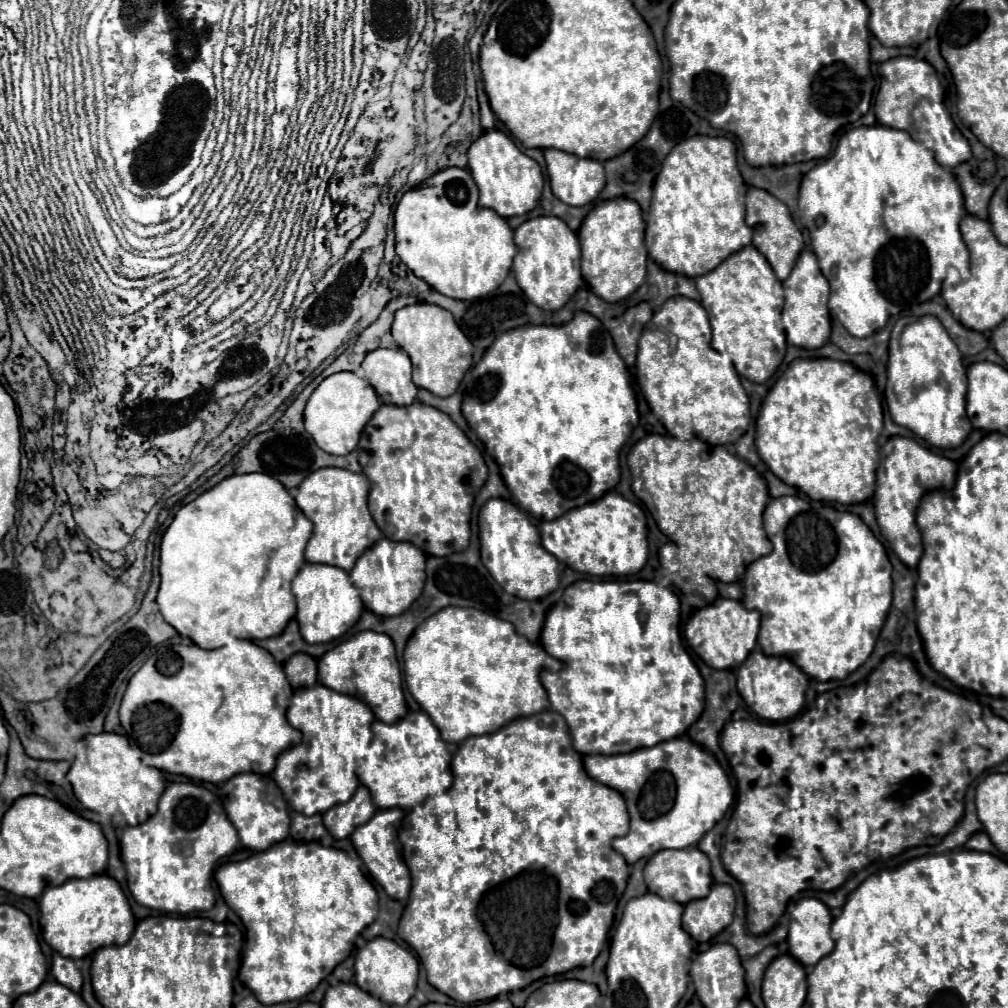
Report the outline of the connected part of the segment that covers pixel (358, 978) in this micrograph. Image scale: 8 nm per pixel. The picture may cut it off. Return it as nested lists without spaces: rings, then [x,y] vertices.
[[[374,937],[368,941],[366,947],[362,947],[356,955],[356,965],[354,965],[354,981],[362,991],[368,991],[370,995],[376,995],[382,1003],[388,1005],[406,1005],[410,997],[416,991],[416,979],[418,979],[418,961],[416,957],[400,947],[398,943],[384,939],[384,937]]]

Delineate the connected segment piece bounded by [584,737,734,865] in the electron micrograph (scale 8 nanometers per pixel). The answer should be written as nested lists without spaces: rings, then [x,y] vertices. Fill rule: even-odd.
[[[688,737],[668,739],[650,749],[638,749],[626,755],[586,755],[584,769],[592,779],[620,791],[620,795],[626,799],[630,813],[630,831],[624,837],[616,837],[612,841],[612,847],[626,859],[628,865],[634,865],[642,857],[652,857],[662,849],[684,849],[696,845],[702,835],[708,833],[724,817],[734,801],[730,781],[714,755],[710,755]]]

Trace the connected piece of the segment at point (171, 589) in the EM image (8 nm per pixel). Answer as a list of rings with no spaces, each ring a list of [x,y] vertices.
[[[262,473],[232,475],[232,477],[224,479],[216,487],[212,487],[210,491],[202,493],[192,503],[184,505],[176,513],[172,525],[166,529],[166,533],[162,537],[162,543],[160,543],[160,577],[162,577],[162,583],[160,583],[158,599],[156,599],[160,613],[180,635],[192,639],[202,649],[222,647],[226,643],[228,635],[240,637],[240,639],[268,639],[268,637],[280,635],[284,631],[284,627],[288,625],[288,621],[296,615],[296,601],[294,601],[294,595],[290,591],[290,583],[296,577],[298,569],[304,565],[304,547],[306,547],[310,535],[312,535],[312,521],[304,517],[304,513],[296,507],[294,499],[290,497],[290,493],[284,489],[284,485],[280,481],[272,479],[270,475],[262,475]]]

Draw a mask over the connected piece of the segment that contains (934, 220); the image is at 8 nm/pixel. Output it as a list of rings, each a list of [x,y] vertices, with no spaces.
[[[872,125],[872,127],[856,127],[856,129],[850,129],[848,133],[844,133],[832,153],[832,157],[828,157],[826,161],[818,163],[816,167],[812,167],[804,179],[802,179],[802,185],[800,185],[800,197],[798,197],[798,207],[800,207],[800,223],[808,229],[810,233],[810,241],[812,241],[812,247],[814,247],[814,253],[818,257],[818,263],[820,263],[820,271],[822,275],[828,279],[830,287],[832,287],[832,293],[830,293],[830,301],[828,301],[828,307],[830,307],[830,313],[844,325],[844,329],[854,335],[854,337],[870,337],[872,333],[884,329],[884,325],[888,323],[888,319],[892,315],[902,315],[906,311],[910,311],[912,305],[916,303],[924,303],[932,297],[936,297],[940,291],[942,291],[942,281],[946,279],[946,273],[948,273],[948,267],[956,267],[960,271],[960,277],[962,279],[968,279],[970,275],[970,255],[968,255],[968,249],[962,241],[962,235],[960,235],[960,221],[962,217],[966,215],[966,209],[964,209],[964,197],[962,197],[962,191],[960,191],[960,185],[956,183],[954,175],[948,173],[944,167],[940,167],[932,155],[930,149],[926,149],[922,143],[914,141],[910,137],[910,133],[906,131],[900,131],[900,129],[892,129],[892,127],[884,127],[884,125]]]

